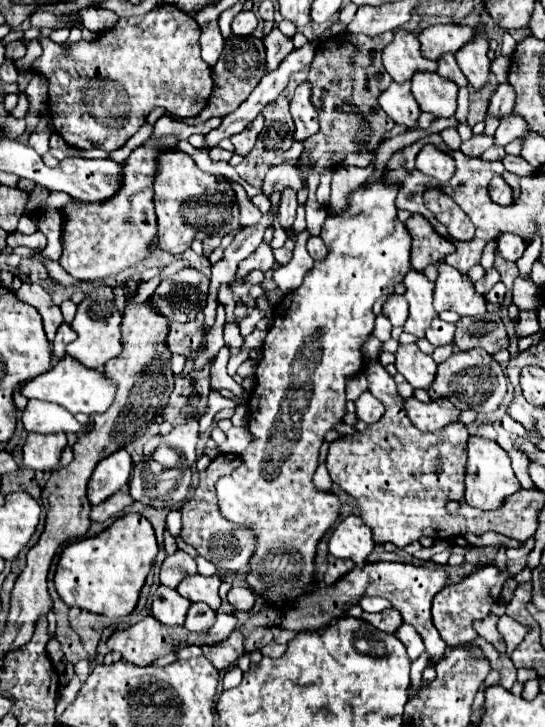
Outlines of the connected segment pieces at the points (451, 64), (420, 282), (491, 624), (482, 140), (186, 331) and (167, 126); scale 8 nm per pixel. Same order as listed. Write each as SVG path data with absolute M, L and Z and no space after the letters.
M442 54L442 58L438 58L438 70L440 76L448 76L448 80L454 80L458 86L468 86L466 76L462 74L462 70L456 64L456 58L452 54Z
M410 268L408 274L404 276L404 298L410 304L410 316L404 324L404 332L410 332L414 336L424 336L426 328L430 326L430 320L438 316L432 308L432 292L434 292L434 282L426 278L424 272Z
M490 614L490 616L486 616L484 620L474 622L474 630L478 632L478 636L482 636L486 642L490 642L500 654L506 654L506 644L504 644L504 640L502 640L500 632L496 630L496 622L498 622L498 616Z
M472 136L470 140L462 142L460 150L466 156L480 156L484 150L488 150L494 144L494 136Z
M196 318L186 324L172 322L168 336L166 336L166 346L174 354L186 356L186 352L192 352L202 344L202 318Z
M164 115L153 125L152 137L175 136L179 140L187 140L194 134L208 134L216 124L222 122L222 118L210 118L206 122L198 125L187 125L173 119L171 116Z

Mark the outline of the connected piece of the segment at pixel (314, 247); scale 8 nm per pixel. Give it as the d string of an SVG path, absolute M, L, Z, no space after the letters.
M310 236L306 248L308 248L308 254L310 254L314 260L322 260L322 258L326 256L326 246L324 246L324 242L322 242L320 236Z

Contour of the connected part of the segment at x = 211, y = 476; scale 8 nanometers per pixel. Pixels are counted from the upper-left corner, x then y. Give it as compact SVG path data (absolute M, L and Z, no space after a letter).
M220 454L216 456L210 466L200 472L200 482L194 488L192 496L182 504L180 512L182 512L182 540L190 546L196 548L196 552L200 556L204 556L206 560L214 562L220 570L222 568L230 568L230 570L246 570L248 560L252 558L254 550L256 550L256 536L250 528L246 526L238 526L230 520L226 520L222 516L222 512L218 510L216 504L216 492L214 492L214 484L220 476L226 476L230 472L234 472L238 466L242 466L242 458L234 456L234 454Z

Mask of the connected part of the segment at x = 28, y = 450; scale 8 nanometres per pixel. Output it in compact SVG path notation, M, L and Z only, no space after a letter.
M28 434L26 444L22 448L22 464L30 470L40 472L52 472L60 464L60 454L66 448L66 436L50 434L50 436L38 436Z

